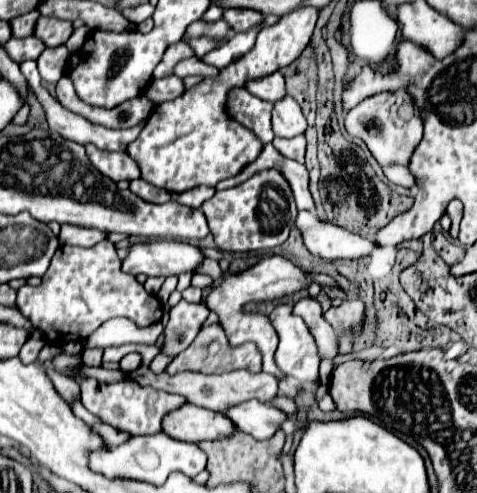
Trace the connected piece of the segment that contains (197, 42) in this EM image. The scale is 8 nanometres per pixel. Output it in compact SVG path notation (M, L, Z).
M191 39L189 45L195 49L195 55L197 55L197 57L203 57L207 51L215 49L219 43L215 43L215 41L211 41L211 39Z

